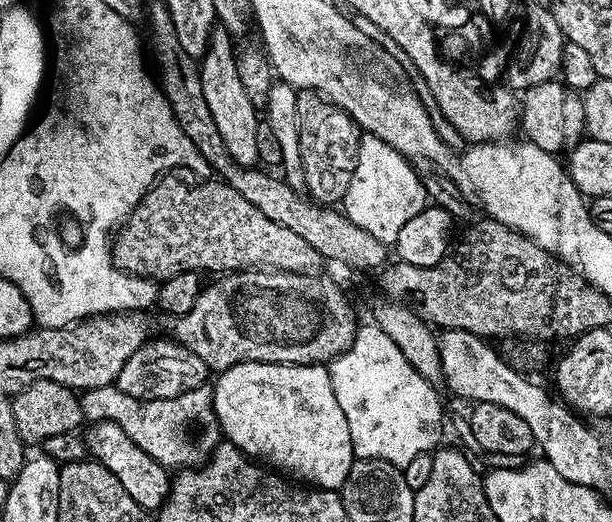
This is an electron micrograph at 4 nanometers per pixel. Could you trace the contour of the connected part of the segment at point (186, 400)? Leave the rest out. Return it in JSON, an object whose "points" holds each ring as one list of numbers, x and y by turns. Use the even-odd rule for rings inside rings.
{"points":[[207,384,170,399,140,401,117,389,115,385,87,390,80,397,80,406,89,422,109,421,122,427,126,435,158,463,172,471,203,466,222,440,220,424,214,411,212,389]]}

